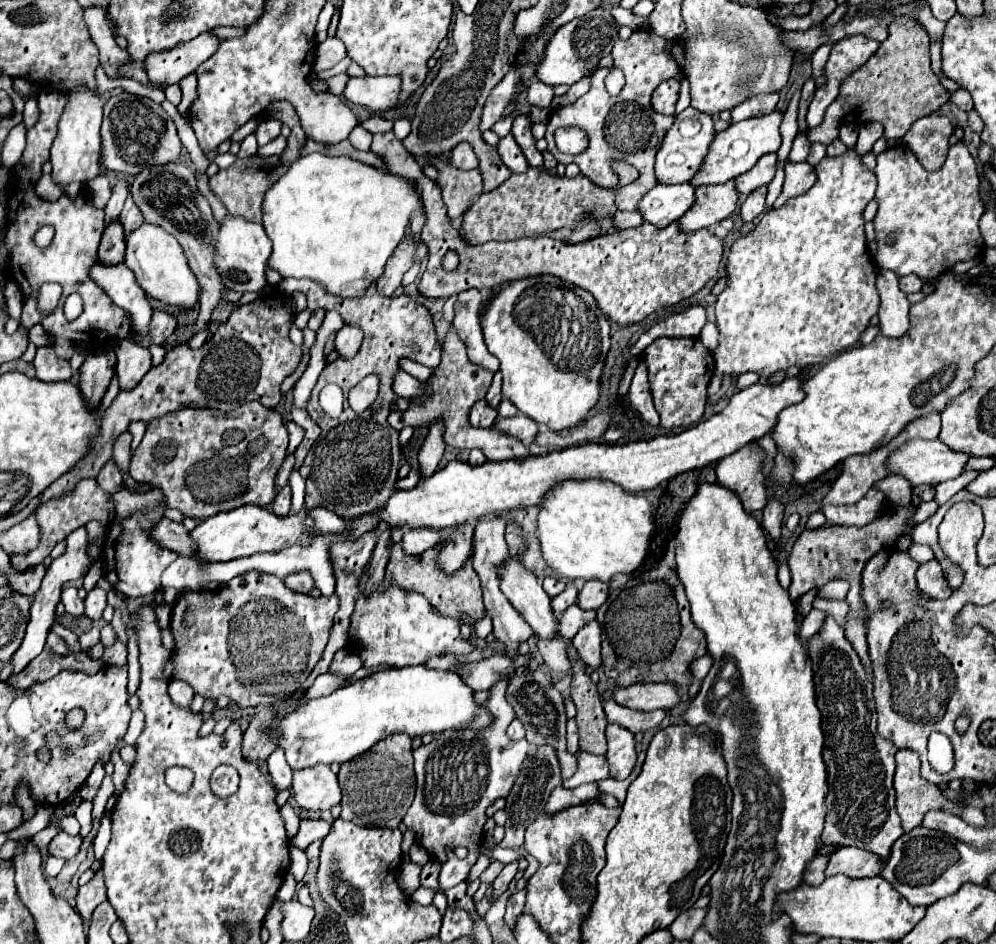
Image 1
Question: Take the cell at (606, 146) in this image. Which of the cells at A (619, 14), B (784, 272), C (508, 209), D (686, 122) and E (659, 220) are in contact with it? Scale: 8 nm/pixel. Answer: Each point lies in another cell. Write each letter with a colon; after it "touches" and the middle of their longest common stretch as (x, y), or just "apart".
A: touches (641, 28)
B: apart
C: touches (602, 187)
D: touches (658, 147)
E: touches (643, 196)

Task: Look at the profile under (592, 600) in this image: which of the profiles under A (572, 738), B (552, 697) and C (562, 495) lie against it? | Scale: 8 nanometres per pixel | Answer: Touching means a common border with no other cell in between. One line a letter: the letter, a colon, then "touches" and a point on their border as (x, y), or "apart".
A: apart
B: apart
C: touches (595, 579)

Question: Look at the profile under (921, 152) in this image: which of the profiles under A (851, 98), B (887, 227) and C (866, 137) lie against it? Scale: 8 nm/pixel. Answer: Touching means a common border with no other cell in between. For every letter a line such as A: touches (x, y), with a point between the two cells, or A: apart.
A: touches (915, 121)
B: touches (919, 161)
C: apart

